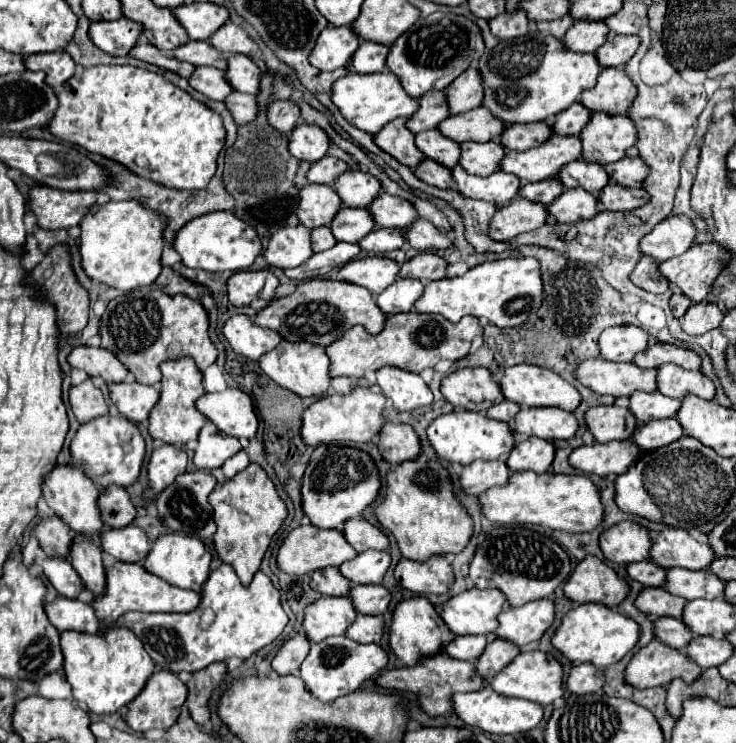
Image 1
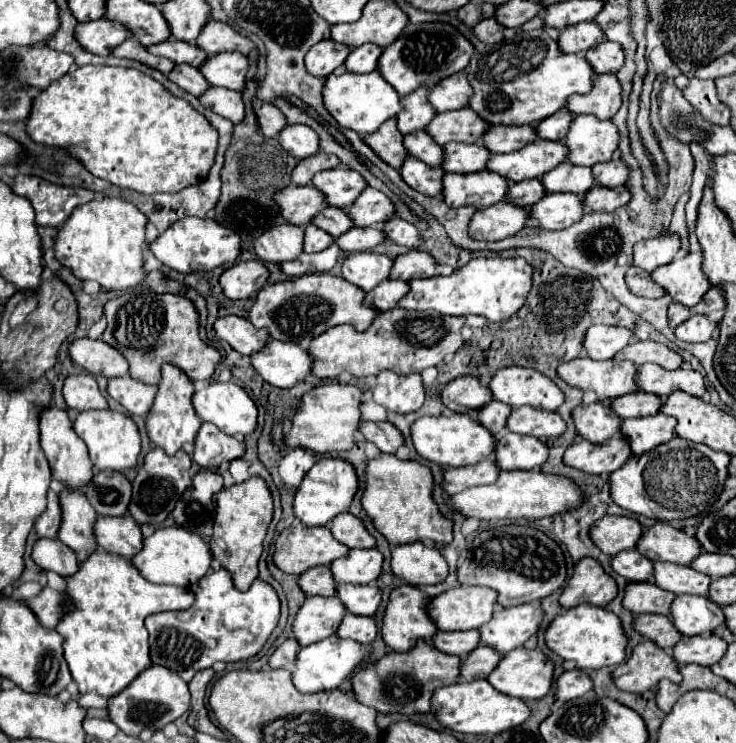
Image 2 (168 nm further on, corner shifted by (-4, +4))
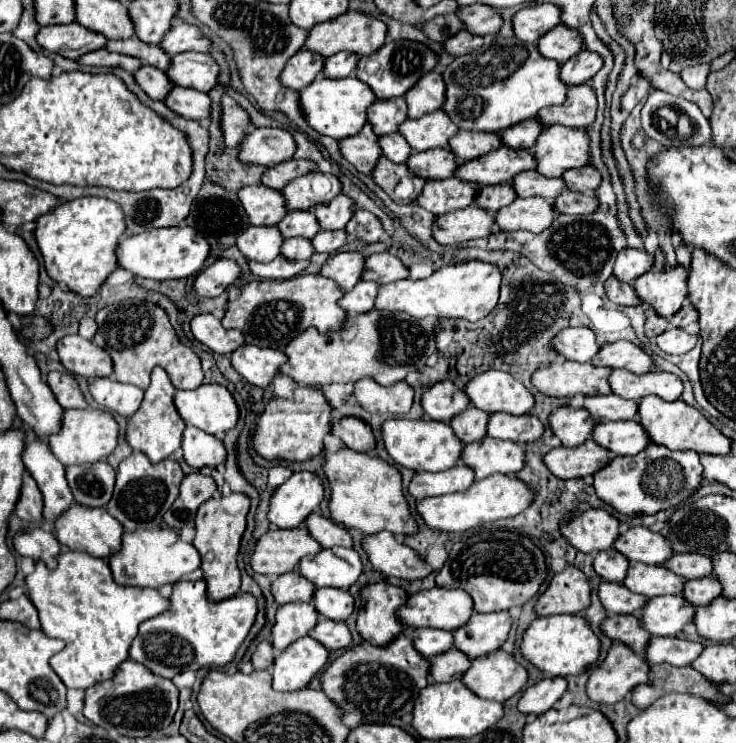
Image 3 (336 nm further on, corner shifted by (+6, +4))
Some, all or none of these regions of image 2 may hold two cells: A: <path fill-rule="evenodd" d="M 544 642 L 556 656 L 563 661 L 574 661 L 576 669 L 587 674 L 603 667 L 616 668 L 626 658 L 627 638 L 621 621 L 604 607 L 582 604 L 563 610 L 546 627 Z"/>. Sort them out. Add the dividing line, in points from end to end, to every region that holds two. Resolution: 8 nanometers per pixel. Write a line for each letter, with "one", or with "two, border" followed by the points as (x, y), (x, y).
A: one

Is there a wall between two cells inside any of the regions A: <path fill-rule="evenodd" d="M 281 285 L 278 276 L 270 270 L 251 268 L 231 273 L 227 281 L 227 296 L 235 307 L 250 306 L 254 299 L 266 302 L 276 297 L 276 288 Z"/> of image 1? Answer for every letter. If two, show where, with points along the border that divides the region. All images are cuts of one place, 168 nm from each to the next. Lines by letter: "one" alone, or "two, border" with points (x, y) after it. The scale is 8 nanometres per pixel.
A: one

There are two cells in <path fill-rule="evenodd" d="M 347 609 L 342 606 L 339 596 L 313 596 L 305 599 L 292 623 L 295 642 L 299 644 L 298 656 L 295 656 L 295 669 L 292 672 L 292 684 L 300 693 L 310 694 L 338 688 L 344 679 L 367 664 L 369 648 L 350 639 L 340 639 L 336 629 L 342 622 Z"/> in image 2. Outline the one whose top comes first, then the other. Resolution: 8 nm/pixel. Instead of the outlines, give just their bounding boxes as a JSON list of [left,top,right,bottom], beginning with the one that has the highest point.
[[292,596,346,648],[292,634,368,694]]

